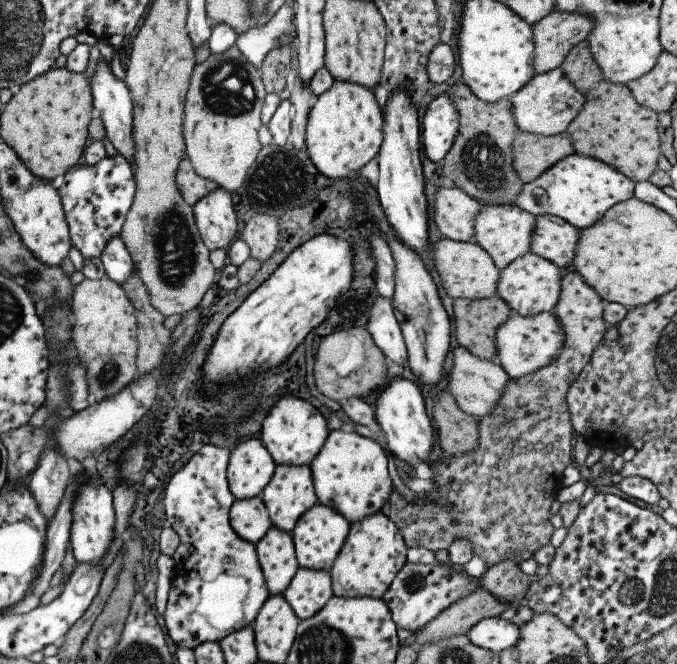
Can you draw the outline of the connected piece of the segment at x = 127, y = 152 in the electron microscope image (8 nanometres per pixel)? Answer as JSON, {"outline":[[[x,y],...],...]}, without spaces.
{"outline":[[[101,58],[98,59],[98,65],[94,68],[94,72],[90,76],[88,82],[92,96],[92,106],[97,110],[104,131],[109,142],[113,145],[117,155],[126,158],[126,161],[133,166],[134,140],[132,137],[132,100],[126,84],[117,80],[113,76],[110,68]]]}

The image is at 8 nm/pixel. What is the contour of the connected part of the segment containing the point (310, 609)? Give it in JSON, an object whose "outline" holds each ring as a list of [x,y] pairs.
{"outline":[[[301,568],[295,571],[283,598],[299,620],[312,617],[332,595],[330,574],[326,570]]]}

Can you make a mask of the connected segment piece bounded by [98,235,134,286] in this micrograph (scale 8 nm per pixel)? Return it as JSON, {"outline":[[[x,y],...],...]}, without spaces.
{"outline":[[[113,235],[107,240],[98,258],[103,265],[105,276],[119,286],[134,270],[131,257],[119,235]]]}

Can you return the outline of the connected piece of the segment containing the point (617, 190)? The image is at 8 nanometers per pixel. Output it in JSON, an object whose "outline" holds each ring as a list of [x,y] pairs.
{"outline":[[[573,152],[551,168],[541,173],[535,180],[524,184],[513,204],[534,217],[549,215],[563,219],[578,229],[597,223],[609,207],[633,197],[634,182],[617,169],[600,160],[581,156]]]}

